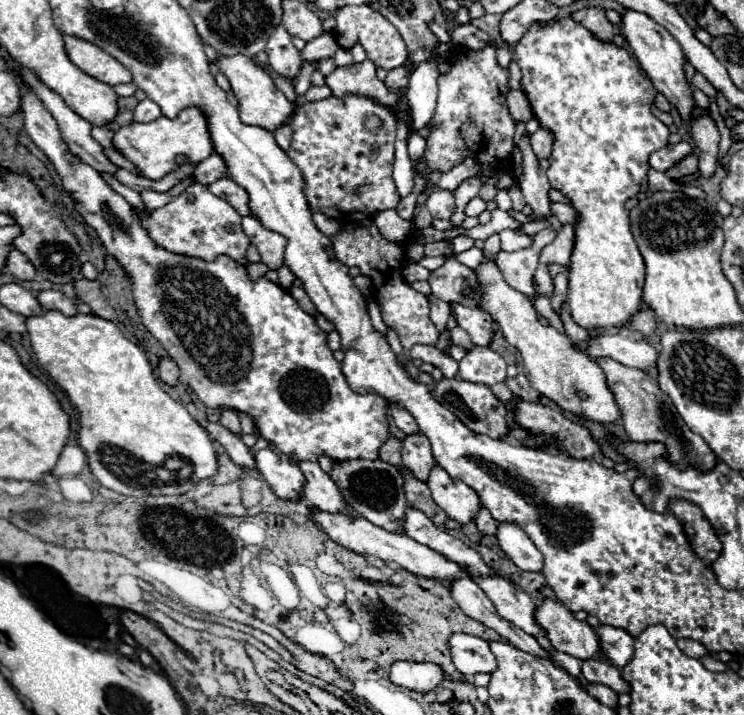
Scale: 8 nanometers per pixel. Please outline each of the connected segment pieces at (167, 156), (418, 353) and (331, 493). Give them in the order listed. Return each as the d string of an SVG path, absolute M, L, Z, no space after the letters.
M185 108L177 118L161 116L147 124L131 122L129 126L115 130L113 144L117 152L129 158L143 172L143 176L151 180L161 180L167 172L177 168L179 156L187 156L191 162L201 162L215 152L213 140L209 136L209 122L201 108Z
M413 346L413 348L409 350L409 356L433 364L433 366L439 368L447 378L453 378L453 376L457 376L457 372L459 372L459 366L457 366L457 362L451 358L451 354L445 354L445 352L439 350L437 346Z
M301 462L301 472L305 474L307 486L305 486L305 498L313 502L313 506L321 508L323 512L345 512L349 516L357 516L349 504L345 504L345 498L341 496L341 490L337 484L333 484L331 476L321 470L315 462Z

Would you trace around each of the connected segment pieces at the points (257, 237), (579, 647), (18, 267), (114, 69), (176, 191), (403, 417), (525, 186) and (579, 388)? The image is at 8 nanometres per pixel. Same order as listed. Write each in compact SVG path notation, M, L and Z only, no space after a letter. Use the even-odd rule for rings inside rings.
M243 218L243 230L249 236L249 240L257 246L261 254L261 262L269 266L269 270L279 270L283 266L283 250L285 250L285 238L277 232L271 232L263 228L263 224L257 218Z
M545 600L537 608L537 624L545 628L551 646L579 660L591 660L601 652L595 630L587 622L579 622L561 602Z
M11 250L5 270L13 274L17 280L35 280L33 264L29 264L29 260L19 250Z
M65 36L65 50L75 66L79 66L83 72L105 84L117 86L133 82L133 76L129 76L129 70L123 64L113 60L107 52L103 52L91 42Z
M185 179L181 181L179 186L175 186L173 190L169 190L169 192L165 192L165 194L159 194L159 192L151 192L151 190L145 190L145 192L141 192L141 198L143 198L143 202L147 204L147 208L149 210L157 210L157 208L161 208L161 206L165 206L165 204L169 204L169 202L173 202L179 194L181 194L187 186L191 186L194 184L193 179Z
M391 404L391 414L393 414L395 426L401 428L403 432L419 432L417 422L409 412L405 412L405 408L401 408L401 404Z
M523 134L517 142L517 148L521 152L521 192L525 196L525 202L533 208L534 217L529 218L521 212L510 210L508 214L520 222L539 221L539 218L547 216L551 210L551 200L549 200L549 180L547 174L539 168L539 160L537 156L533 156L533 148L529 144L531 136Z
M499 235L490 236L485 241L483 250L489 262L481 264L475 270L483 286L481 306L501 326L505 340L521 352L523 366L527 370L533 388L545 394L549 400L553 400L561 410L571 412L583 420L597 422L603 426L621 422L621 408L617 408L617 400L613 400L613 392L609 392L609 384L605 384L605 374L601 372L601 368L597 368L597 364L593 364L593 360L589 360L585 354L573 350L571 340L567 336L559 334L553 326L543 326L539 322L537 310L527 300L527 296L513 290L503 280L499 268L491 262L501 250ZM579 392L583 392L585 398L581 398Z

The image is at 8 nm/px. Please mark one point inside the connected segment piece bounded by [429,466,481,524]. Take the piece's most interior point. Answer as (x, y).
(459, 501)

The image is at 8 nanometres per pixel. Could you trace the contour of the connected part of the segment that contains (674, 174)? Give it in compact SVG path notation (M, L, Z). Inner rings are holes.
M689 154L681 162L677 162L671 170L667 170L667 176L673 178L673 180L677 180L679 176L693 174L693 172L697 172L697 156L695 154Z

